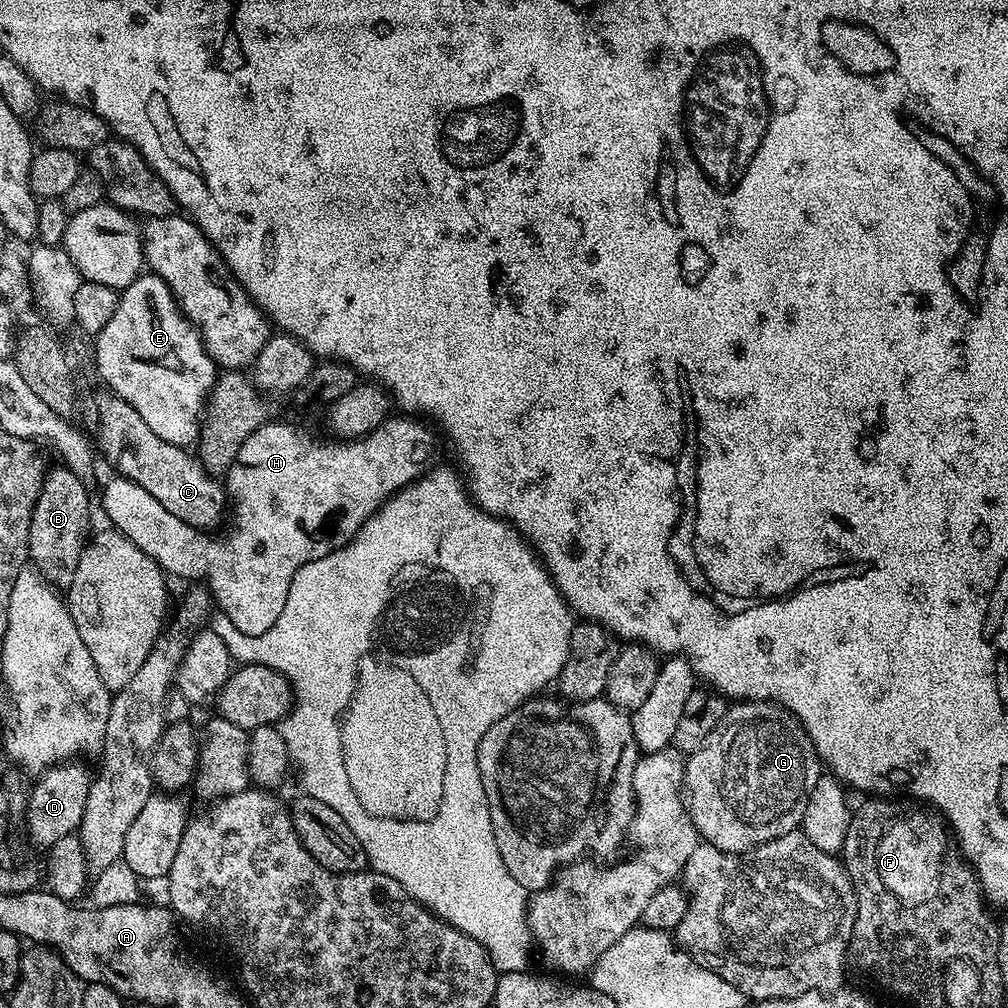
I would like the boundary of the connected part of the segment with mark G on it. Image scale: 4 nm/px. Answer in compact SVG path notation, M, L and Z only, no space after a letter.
M768 700L736 702L710 738L687 757L684 766L686 807L703 843L723 852L749 852L767 840L782 838L782 834L801 827L807 800L821 773L822 761L793 712Z

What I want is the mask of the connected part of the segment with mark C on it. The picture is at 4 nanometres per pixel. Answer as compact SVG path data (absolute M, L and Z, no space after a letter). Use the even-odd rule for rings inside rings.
M107 394L96 400L96 436L94 444L99 455L108 459L115 475L132 480L146 494L158 498L174 518L182 518L195 528L216 530L221 527L220 519L226 516L226 488L212 473L207 472L188 448L166 442L142 422L142 414L134 410L121 396Z

